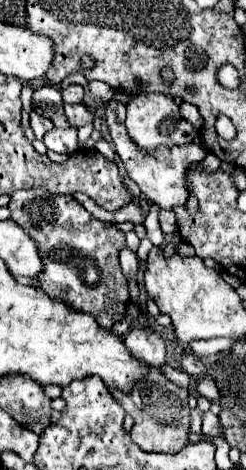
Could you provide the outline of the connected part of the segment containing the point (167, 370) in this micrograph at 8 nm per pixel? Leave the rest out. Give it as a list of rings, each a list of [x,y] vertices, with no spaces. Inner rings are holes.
[[[167,364],[162,365],[160,369],[164,376],[176,385],[184,388],[189,387],[190,377],[186,372],[174,369]]]

